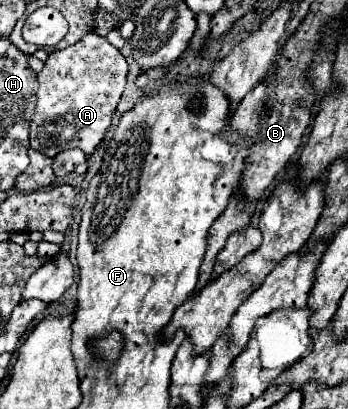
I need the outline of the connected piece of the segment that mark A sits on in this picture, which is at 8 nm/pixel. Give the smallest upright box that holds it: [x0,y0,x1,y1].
[31,31,127,157]

